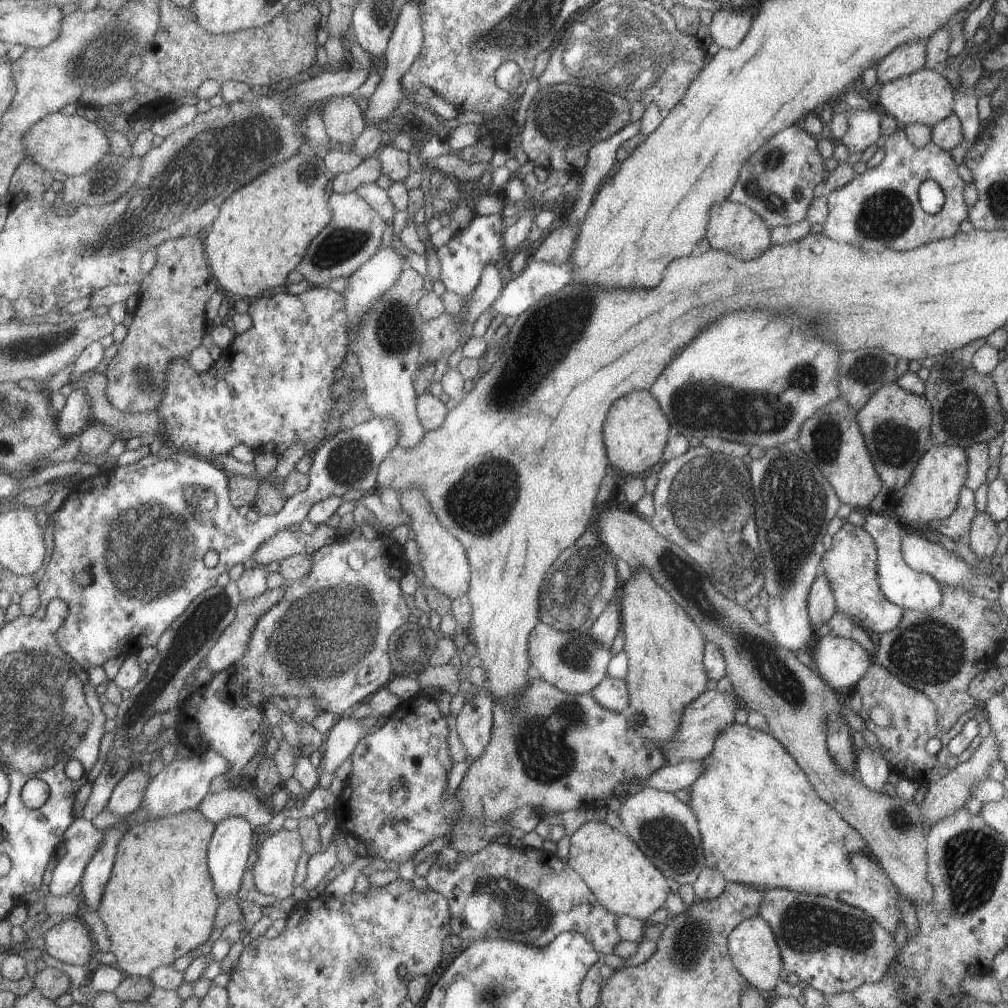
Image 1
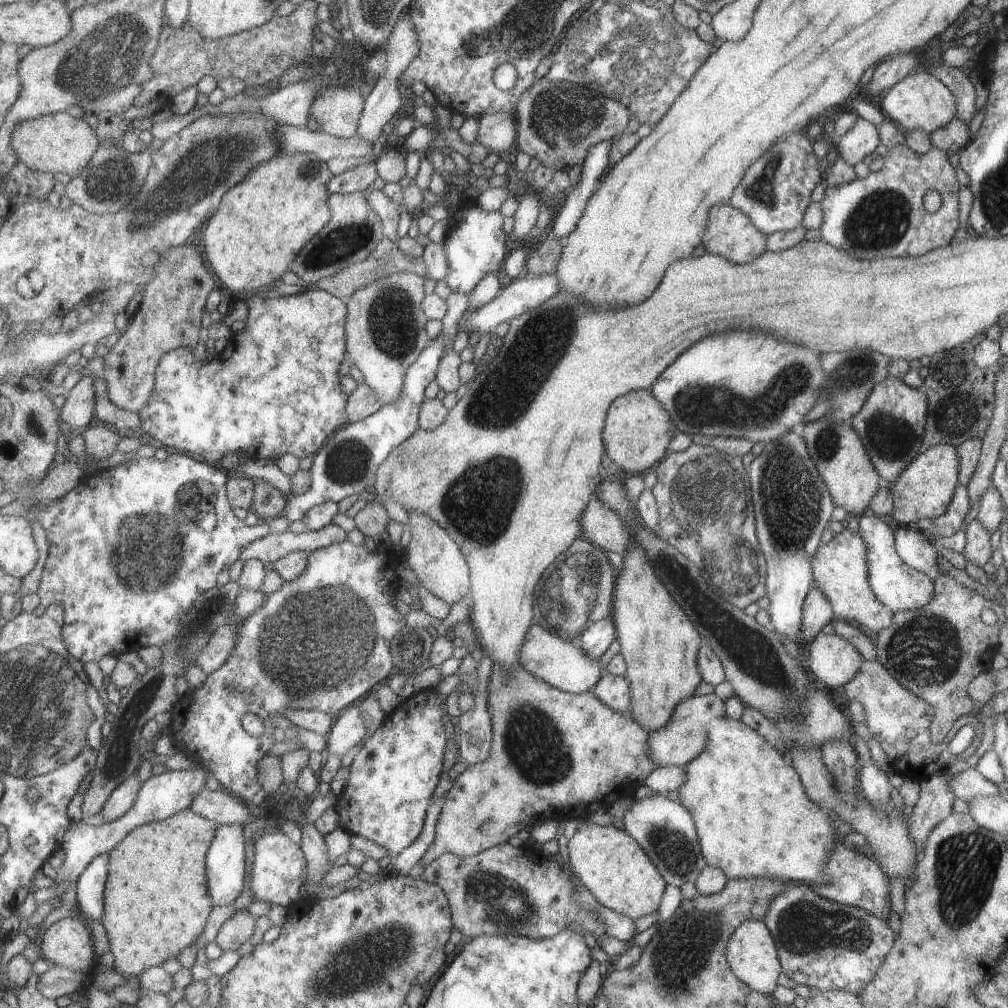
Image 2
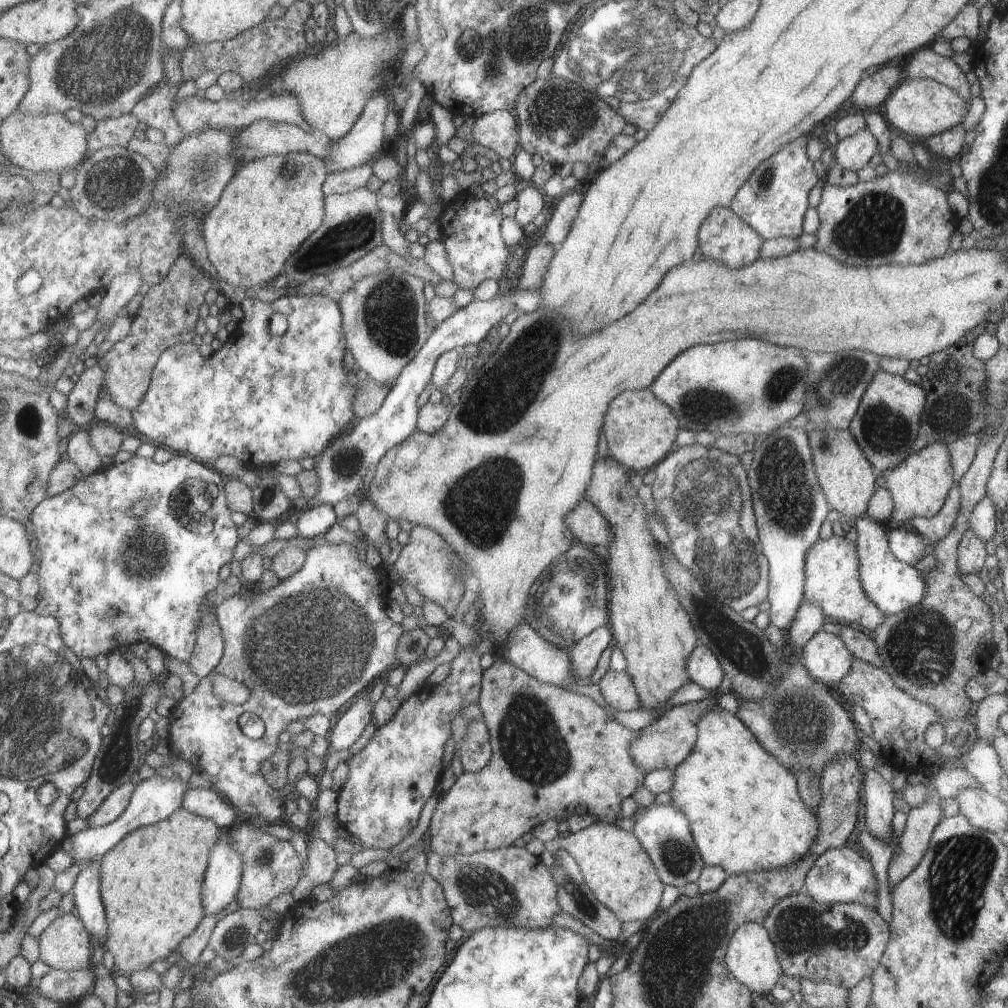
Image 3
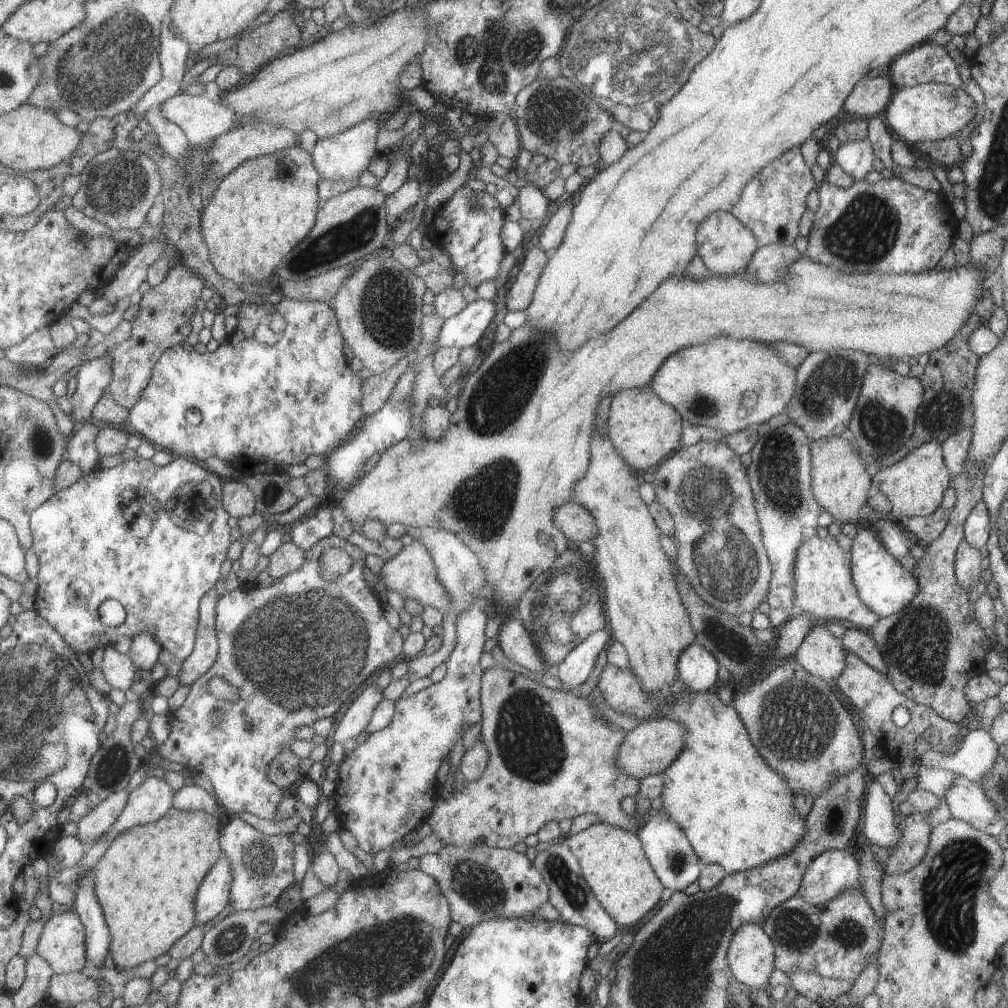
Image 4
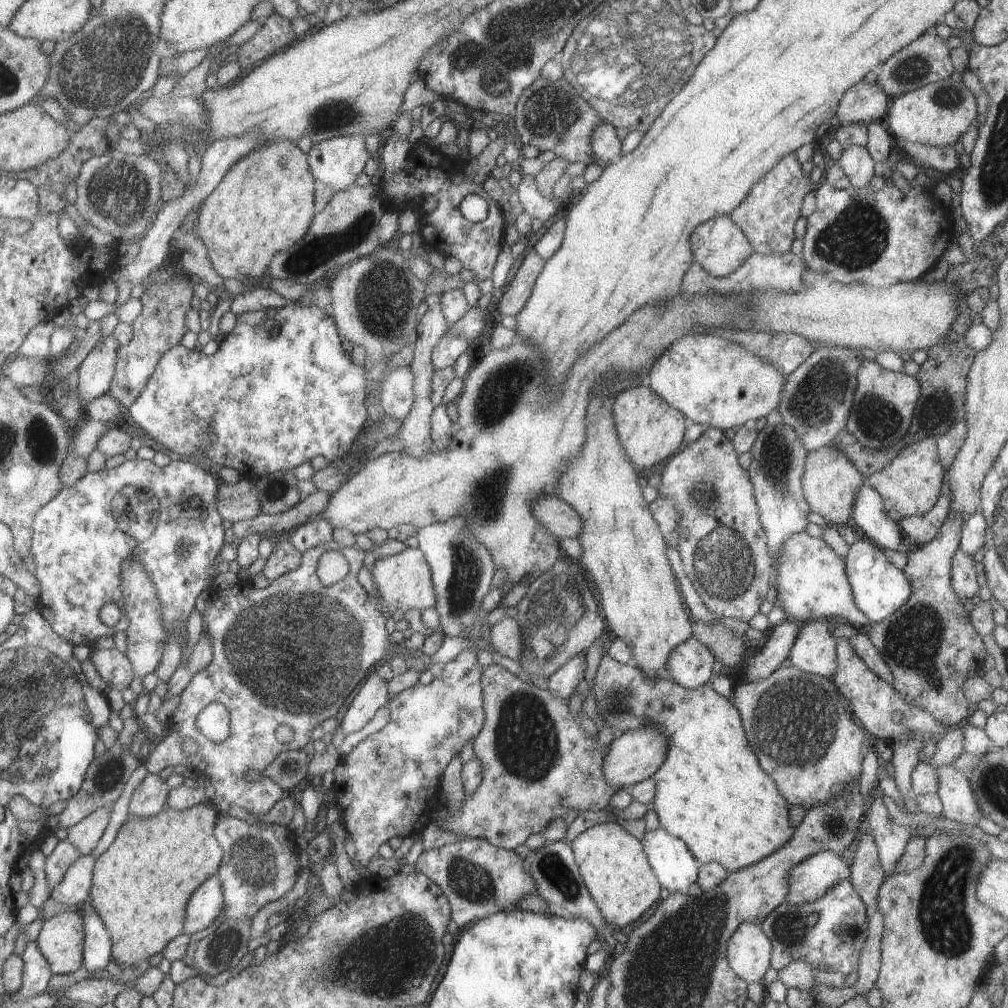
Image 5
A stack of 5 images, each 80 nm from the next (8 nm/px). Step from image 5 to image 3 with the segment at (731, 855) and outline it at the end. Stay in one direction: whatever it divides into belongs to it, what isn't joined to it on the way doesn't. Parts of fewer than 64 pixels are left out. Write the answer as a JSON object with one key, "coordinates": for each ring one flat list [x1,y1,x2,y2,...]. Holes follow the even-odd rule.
{"coordinates":[[695,646,684,662,684,669,690,682,716,693,723,672,719,661,706,646],[607,669,597,685,604,702,611,708,630,711,641,707,634,684,626,671],[718,704,711,705,692,723,696,728,696,737,689,754,686,754,685,758,672,769,673,780,669,796,671,797,670,804,685,815,686,821,689,823,689,832,704,864,710,867,720,866,728,875,734,875,784,867,804,857,804,854,808,853,809,843,815,838,818,824,812,811,798,798,796,778,793,774,783,768,768,752,765,752,764,748,761,748,761,745,755,740,749,729,734,714,728,713]]}

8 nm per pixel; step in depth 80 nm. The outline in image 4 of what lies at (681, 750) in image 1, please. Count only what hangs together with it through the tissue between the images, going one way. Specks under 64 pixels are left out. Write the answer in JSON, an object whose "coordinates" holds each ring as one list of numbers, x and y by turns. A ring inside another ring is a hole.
{"coordinates":[[661,716,637,723,624,732,624,737,616,750,616,768,627,777,640,781,647,775,660,774,669,766,680,752,684,730,678,722]]}

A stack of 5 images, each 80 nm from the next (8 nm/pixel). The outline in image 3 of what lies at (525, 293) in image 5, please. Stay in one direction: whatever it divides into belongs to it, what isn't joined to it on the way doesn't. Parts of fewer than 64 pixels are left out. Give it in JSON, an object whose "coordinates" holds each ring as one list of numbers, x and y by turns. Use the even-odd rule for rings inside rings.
{"coordinates":[[539,241,527,250,525,260,522,263,522,275,519,276,516,288,520,290,539,289,555,248,545,242]]}

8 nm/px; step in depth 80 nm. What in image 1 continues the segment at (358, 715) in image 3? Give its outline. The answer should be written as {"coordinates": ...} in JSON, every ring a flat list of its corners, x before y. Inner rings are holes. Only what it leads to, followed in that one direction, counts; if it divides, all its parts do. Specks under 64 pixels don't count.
{"coordinates":[[339,717,329,732,325,734,326,738,320,749,322,754,320,769,327,773,335,772,345,758,353,752,359,739,373,731,374,728,364,729,362,724,353,717]]}

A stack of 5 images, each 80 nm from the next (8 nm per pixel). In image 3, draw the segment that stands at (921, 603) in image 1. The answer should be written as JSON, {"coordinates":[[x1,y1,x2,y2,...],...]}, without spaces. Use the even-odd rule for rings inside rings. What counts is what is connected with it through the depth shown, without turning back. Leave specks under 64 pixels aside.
{"coordinates":[[867,515,859,517,853,524,856,530,854,547,858,562,858,581,863,594,885,615,909,609,917,604,925,592,925,583,920,571,911,565,897,560,891,554,886,539,887,524,870,519]]}

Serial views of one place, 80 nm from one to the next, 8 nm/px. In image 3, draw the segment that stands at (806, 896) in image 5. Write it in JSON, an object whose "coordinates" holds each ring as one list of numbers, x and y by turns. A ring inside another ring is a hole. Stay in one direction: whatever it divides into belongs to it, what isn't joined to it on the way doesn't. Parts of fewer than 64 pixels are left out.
{"coordinates":[[843,845,822,852,810,867,804,878,805,894,817,904,859,902,868,907,877,906,875,875,868,856]]}

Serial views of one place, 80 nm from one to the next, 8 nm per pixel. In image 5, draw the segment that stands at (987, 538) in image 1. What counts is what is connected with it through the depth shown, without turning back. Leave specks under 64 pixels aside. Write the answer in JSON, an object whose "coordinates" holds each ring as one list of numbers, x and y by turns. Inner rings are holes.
{"coordinates":[[957,549,952,554,950,566,950,585,957,600,964,603,965,600,976,599,977,590,982,583,981,577,975,572,974,564,968,554]]}

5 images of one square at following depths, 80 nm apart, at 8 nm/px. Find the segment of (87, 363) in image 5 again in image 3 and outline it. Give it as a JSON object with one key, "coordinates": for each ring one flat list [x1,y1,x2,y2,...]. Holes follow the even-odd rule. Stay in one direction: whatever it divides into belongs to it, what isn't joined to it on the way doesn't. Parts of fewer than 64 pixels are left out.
{"coordinates":[[100,365,89,367,82,372,68,394,68,406,64,415,81,428,89,428,95,418,98,402,106,387,106,372]]}

